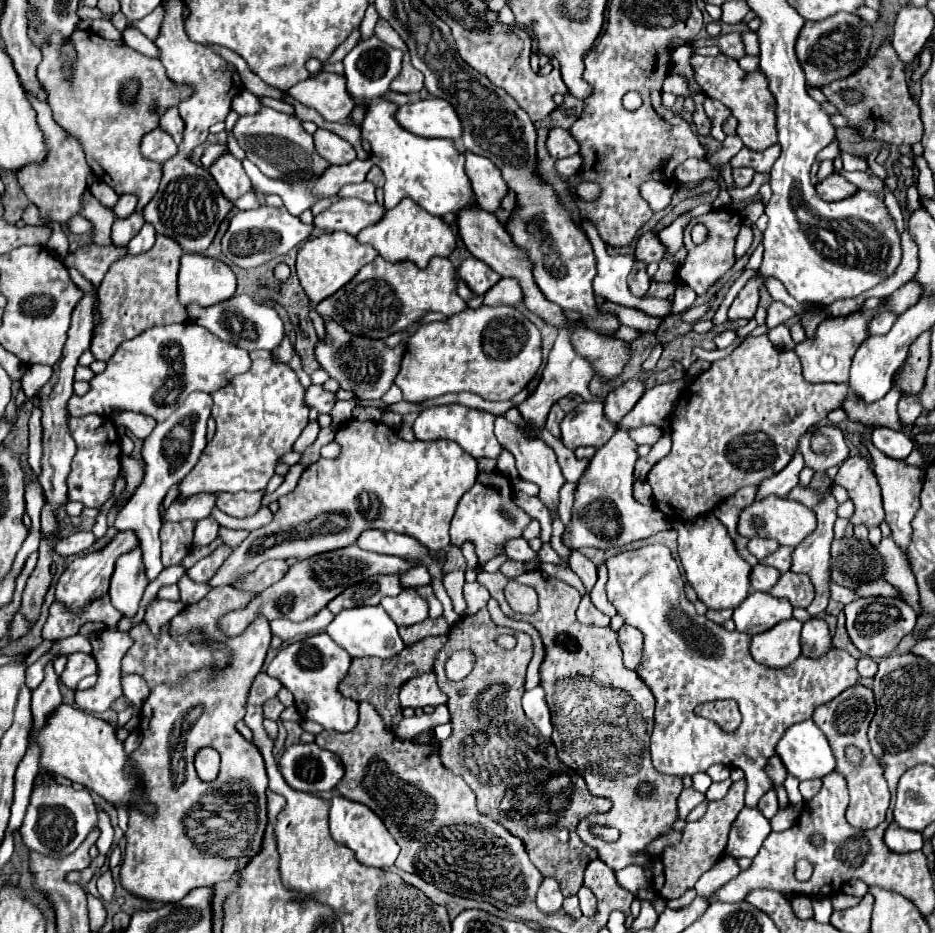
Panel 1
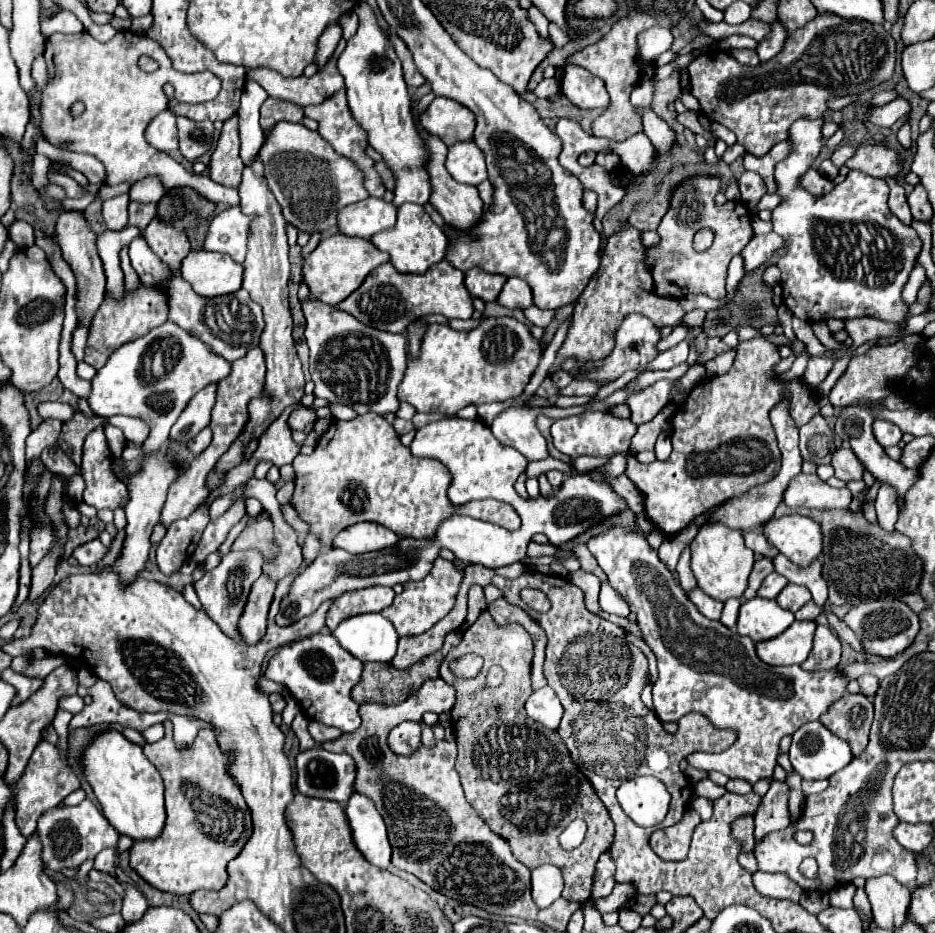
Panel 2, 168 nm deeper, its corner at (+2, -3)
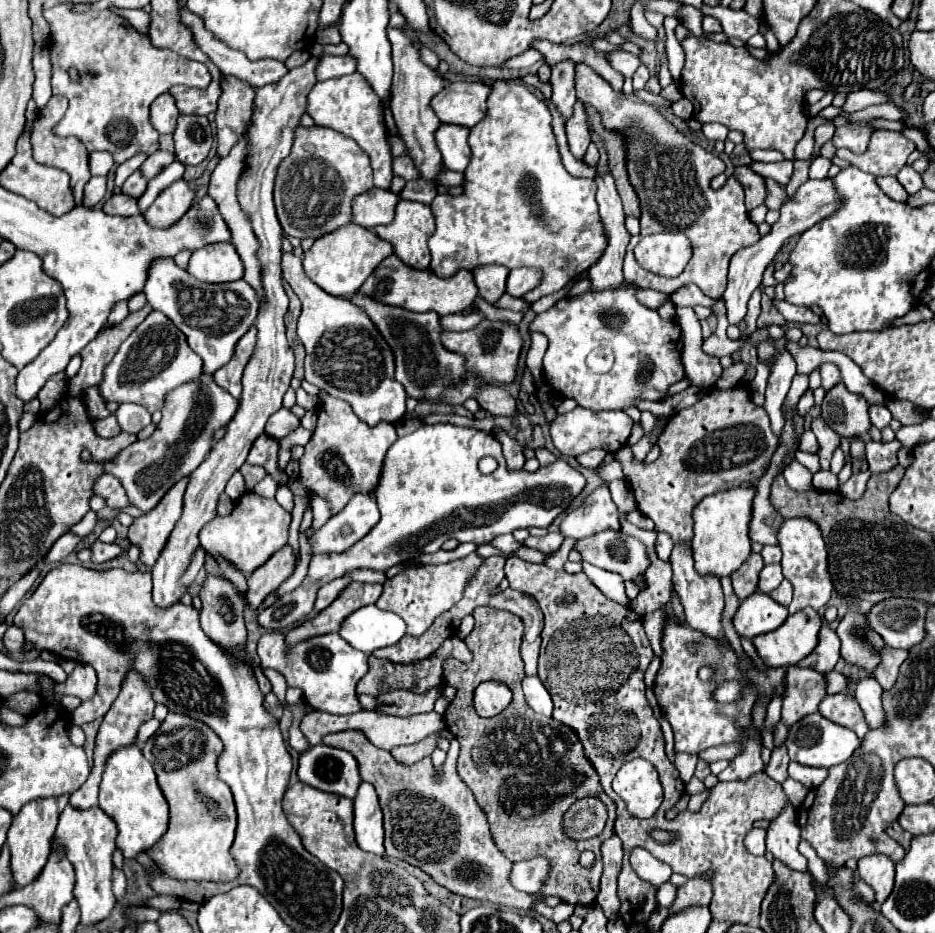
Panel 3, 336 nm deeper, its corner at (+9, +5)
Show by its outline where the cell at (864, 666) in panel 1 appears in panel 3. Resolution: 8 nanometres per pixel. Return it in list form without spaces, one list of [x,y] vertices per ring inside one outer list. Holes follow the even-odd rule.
[[[862,677],[856,681],[854,697],[860,703],[860,707],[866,715],[866,723],[870,727],[880,727],[884,721],[880,693],[882,693],[882,687],[878,685],[878,681],[874,677]]]

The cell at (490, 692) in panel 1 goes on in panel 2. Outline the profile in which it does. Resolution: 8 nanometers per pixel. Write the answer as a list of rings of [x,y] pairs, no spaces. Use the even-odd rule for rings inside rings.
[[[483,611],[477,619],[475,625],[471,625],[465,635],[463,641],[449,651],[449,655],[443,659],[441,663],[441,679],[447,681],[449,685],[455,687],[457,691],[457,701],[451,709],[451,725],[455,729],[455,741],[459,747],[459,755],[457,755],[457,773],[461,777],[463,789],[465,789],[465,797],[471,803],[471,807],[485,819],[485,823],[499,835],[503,837],[509,847],[511,853],[515,855],[517,861],[521,861],[525,867],[535,869],[543,863],[551,863],[557,865],[563,871],[565,877],[565,889],[563,889],[563,897],[569,901],[577,901],[583,903],[591,897],[591,889],[593,889],[593,875],[595,875],[595,863],[599,859],[599,855],[603,851],[607,851],[611,847],[613,835],[615,835],[615,827],[611,821],[611,815],[607,813],[603,801],[597,797],[593,785],[587,781],[587,777],[583,777],[583,773],[577,769],[577,765],[571,761],[571,753],[569,749],[563,745],[563,739],[559,737],[557,731],[547,729],[545,725],[533,721],[527,717],[525,713],[525,701],[529,697],[531,689],[531,659],[533,659],[533,641],[531,635],[525,631],[525,627],[521,625],[495,625],[495,621],[491,619],[489,611]],[[467,653],[475,653],[481,655],[485,659],[485,667],[483,673],[479,673],[473,679],[459,679],[451,673],[449,663],[467,655]],[[499,665],[505,671],[505,679],[499,687],[489,689],[485,685],[485,677],[487,671]],[[519,791],[531,791],[535,793],[535,797],[513,797]],[[503,797],[513,797],[515,805],[511,813],[505,813],[505,817],[509,815],[509,819],[503,819]],[[573,819],[585,819],[587,823],[587,835],[585,835],[585,843],[581,843],[581,847],[577,847],[575,851],[563,851],[559,847],[559,833],[573,821]]]

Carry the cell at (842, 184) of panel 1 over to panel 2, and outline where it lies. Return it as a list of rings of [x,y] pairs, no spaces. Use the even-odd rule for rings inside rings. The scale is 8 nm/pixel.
[[[811,167],[807,173],[803,173],[803,179],[799,179],[799,187],[803,187],[805,191],[809,191],[809,193],[813,193],[813,195],[825,195],[825,193],[829,193],[835,185],[833,185],[829,179],[821,177],[815,167]]]

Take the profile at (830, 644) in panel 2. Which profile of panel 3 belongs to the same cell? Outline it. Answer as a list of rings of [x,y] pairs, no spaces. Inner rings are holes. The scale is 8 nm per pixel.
[[[822,625],[820,633],[818,633],[816,649],[806,659],[802,659],[798,665],[812,667],[820,673],[828,673],[834,669],[838,659],[840,659],[840,639],[828,625]]]

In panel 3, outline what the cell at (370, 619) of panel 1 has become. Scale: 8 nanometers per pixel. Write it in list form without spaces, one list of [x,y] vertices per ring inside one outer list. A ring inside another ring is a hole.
[[[376,605],[356,609],[340,625],[340,637],[366,655],[372,655],[374,649],[398,643],[404,633],[404,621],[390,611],[378,609]]]

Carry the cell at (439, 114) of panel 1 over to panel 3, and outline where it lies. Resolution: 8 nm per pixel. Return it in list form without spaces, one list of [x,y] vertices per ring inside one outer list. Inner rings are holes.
[[[480,81],[448,83],[430,101],[432,111],[442,123],[474,127],[486,113],[486,97],[490,87]]]

